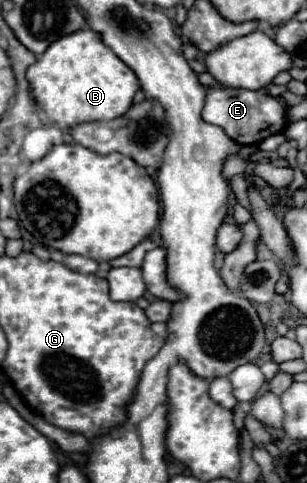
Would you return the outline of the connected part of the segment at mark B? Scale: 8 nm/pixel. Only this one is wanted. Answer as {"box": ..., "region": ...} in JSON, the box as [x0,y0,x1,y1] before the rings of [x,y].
{"box":[27,29,139,131],"region":[[[91,29],[75,31],[51,43],[51,47],[43,55],[39,55],[37,61],[27,69],[27,81],[29,81],[31,97],[41,105],[49,121],[55,127],[65,131],[81,123],[107,121],[107,119],[117,119],[119,115],[125,115],[133,103],[133,95],[139,91],[139,81],[135,73],[107,45],[103,45],[99,35],[95,35],[95,31]]]}

